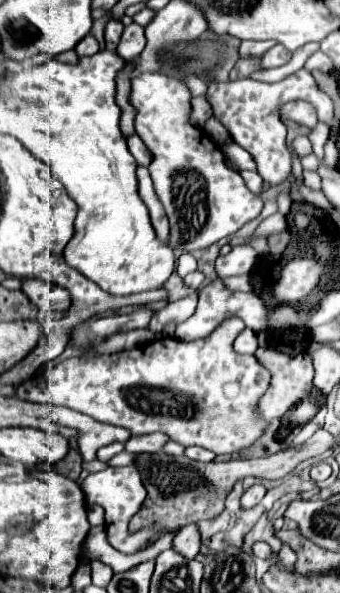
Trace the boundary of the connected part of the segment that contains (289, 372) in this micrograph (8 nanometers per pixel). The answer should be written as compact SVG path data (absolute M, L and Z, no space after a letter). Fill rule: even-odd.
M257 348L255 356L271 372L271 386L259 402L259 412L265 416L265 420L283 418L287 414L287 410L291 410L293 406L297 406L299 402L309 398L309 394L313 390L313 376L315 376L313 362L311 362L309 354L291 356L291 354L285 354L281 350L277 350L277 348Z

